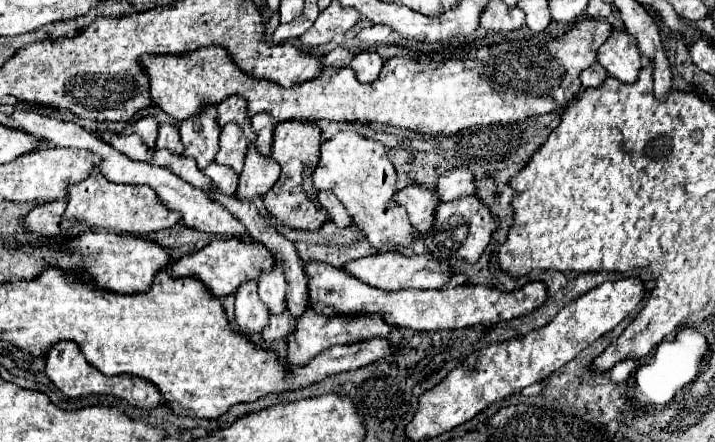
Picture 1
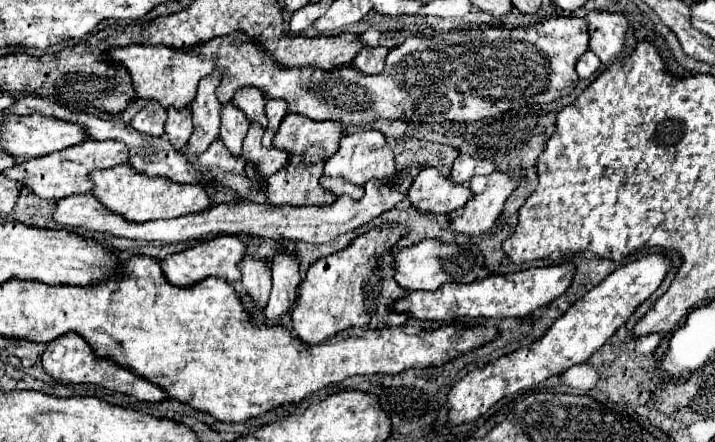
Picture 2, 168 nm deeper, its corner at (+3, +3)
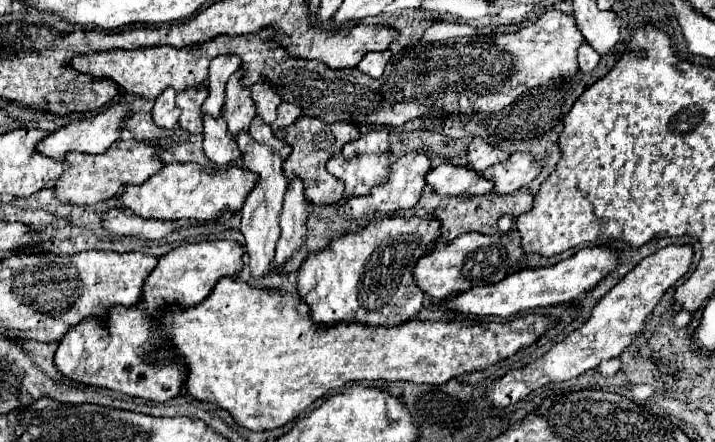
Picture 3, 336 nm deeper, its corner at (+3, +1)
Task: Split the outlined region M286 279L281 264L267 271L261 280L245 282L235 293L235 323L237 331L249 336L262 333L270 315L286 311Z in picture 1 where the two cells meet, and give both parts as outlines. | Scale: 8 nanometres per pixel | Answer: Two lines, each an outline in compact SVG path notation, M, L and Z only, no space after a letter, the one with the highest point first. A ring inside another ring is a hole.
M281 264L267 271L258 281L258 296L270 315L282 315L286 311L286 279Z
M249 281L235 293L234 315L237 331L249 336L262 333L269 323L270 314L258 296L258 282Z

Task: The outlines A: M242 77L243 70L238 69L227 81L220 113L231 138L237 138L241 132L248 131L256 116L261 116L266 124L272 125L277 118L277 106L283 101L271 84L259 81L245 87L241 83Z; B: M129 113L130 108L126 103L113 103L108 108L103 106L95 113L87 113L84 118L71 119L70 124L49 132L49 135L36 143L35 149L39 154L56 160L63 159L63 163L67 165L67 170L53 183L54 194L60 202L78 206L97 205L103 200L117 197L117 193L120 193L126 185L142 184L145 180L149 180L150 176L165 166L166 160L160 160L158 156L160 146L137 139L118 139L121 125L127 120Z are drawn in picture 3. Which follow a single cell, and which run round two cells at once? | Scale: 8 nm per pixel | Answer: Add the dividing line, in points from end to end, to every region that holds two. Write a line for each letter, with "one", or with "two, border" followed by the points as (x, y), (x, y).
A: two, border (249, 87), (251, 102), (257, 115)
B: two, border (118, 139), (100, 153), (72, 150), (63, 158)

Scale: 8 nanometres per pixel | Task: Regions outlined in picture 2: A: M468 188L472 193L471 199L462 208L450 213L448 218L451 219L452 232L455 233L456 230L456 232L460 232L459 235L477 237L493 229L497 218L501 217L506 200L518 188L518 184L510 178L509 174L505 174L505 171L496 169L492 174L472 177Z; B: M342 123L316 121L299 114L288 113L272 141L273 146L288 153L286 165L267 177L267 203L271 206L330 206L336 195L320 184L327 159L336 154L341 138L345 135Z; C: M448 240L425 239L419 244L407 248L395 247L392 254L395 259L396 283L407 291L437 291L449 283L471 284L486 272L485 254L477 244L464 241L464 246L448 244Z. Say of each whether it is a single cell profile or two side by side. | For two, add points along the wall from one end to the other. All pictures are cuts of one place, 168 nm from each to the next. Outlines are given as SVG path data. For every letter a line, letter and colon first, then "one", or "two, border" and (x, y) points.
A: one
B: one
C: one

